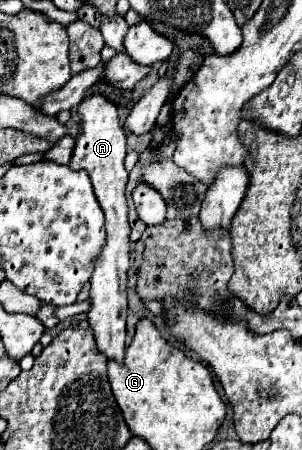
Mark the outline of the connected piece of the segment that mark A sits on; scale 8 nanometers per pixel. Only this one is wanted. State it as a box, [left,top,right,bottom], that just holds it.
[68,92,130,362]

